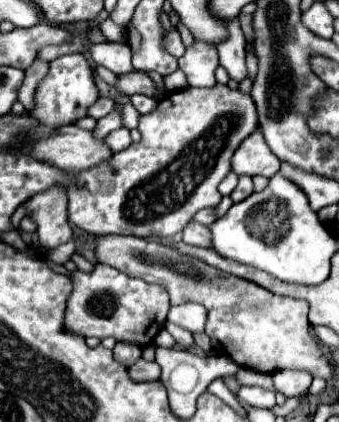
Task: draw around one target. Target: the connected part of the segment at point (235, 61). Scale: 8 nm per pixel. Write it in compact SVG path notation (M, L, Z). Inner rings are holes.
M239 17L227 19L227 39L223 39L221 43L217 43L217 51L219 51L219 63L227 69L227 73L231 75L231 79L241 81L247 75L247 67L245 67L245 37L241 33L239 27Z

